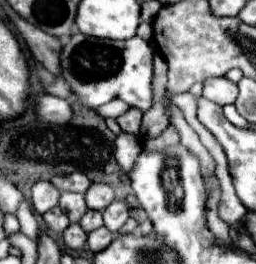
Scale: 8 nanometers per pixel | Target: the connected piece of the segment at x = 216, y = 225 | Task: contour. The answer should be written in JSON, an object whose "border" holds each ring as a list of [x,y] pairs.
{"border":[[[214,177],[212,179],[212,183],[216,183],[216,191],[214,191],[214,197],[212,197],[212,201],[208,201],[210,203],[210,207],[208,207],[208,229],[214,233],[214,237],[218,239],[218,241],[226,241],[228,243],[228,247],[232,245],[232,239],[230,239],[230,225],[226,223],[226,221],[222,221],[220,217],[218,217],[218,201],[220,201],[220,187],[218,187],[218,179]]]}

